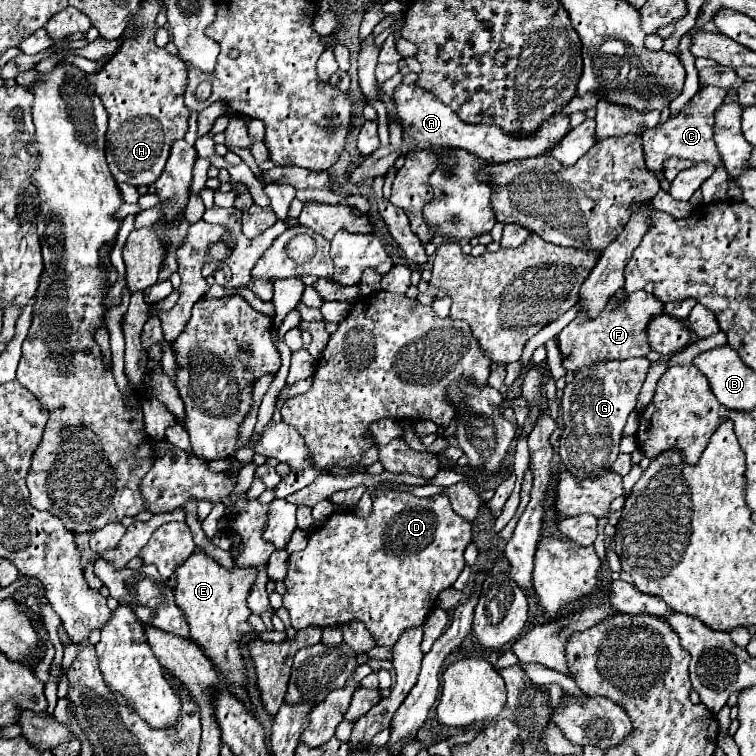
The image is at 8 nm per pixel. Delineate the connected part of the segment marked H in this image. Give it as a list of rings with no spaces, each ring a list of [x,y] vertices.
[[[142,4],[138,12],[142,36],[124,40],[116,54],[104,64],[102,70],[86,74],[94,84],[110,120],[106,132],[106,158],[114,180],[128,182],[132,186],[150,186],[164,170],[170,154],[170,146],[184,138],[188,132],[190,110],[184,104],[184,90],[188,86],[188,66],[156,46],[156,16],[160,4]]]

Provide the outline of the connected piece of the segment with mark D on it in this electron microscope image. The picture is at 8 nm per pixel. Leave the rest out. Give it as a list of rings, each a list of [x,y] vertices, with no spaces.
[[[386,490],[386,492],[380,492],[374,496],[374,508],[372,508],[372,514],[370,518],[358,518],[354,512],[342,512],[342,514],[332,514],[320,528],[314,528],[310,532],[310,538],[308,538],[308,546],[300,552],[294,552],[290,554],[288,558],[288,574],[284,578],[284,584],[286,584],[286,594],[284,594],[284,608],[290,612],[290,620],[292,620],[292,626],[296,630],[302,630],[306,626],[336,626],[336,624],[344,624],[344,622],[350,622],[350,620],[360,620],[366,624],[368,632],[372,632],[374,640],[376,640],[376,646],[388,646],[392,648],[398,640],[398,636],[406,630],[406,628],[414,628],[414,626],[420,626],[426,616],[434,610],[434,602],[438,598],[438,594],[446,588],[450,588],[456,578],[460,576],[462,568],[464,568],[464,548],[472,542],[472,524],[468,524],[468,520],[464,520],[462,516],[458,516],[452,506],[450,506],[450,500],[448,496],[444,494],[436,494],[432,498],[418,498],[414,496],[412,492],[398,492],[398,490]]]

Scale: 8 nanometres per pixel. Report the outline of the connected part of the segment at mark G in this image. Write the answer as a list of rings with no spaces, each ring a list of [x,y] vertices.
[[[628,358],[628,360],[608,360],[608,362],[600,362],[592,368],[584,368],[580,370],[574,380],[570,384],[566,384],[564,388],[564,396],[560,400],[560,418],[564,424],[562,436],[560,436],[560,458],[562,464],[566,466],[566,470],[580,478],[598,478],[606,472],[606,466],[612,466],[614,460],[620,454],[620,438],[622,438],[622,430],[626,426],[626,418],[628,414],[636,408],[636,398],[638,392],[642,388],[642,382],[646,378],[646,372],[650,368],[648,358]]]

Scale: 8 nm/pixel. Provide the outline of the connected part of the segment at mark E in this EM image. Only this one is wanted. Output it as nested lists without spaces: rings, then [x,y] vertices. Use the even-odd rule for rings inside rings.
[[[194,552],[190,554],[180,566],[174,570],[176,586],[174,596],[176,604],[184,612],[192,640],[204,648],[206,656],[216,662],[216,666],[224,672],[224,676],[230,682],[232,694],[236,694],[244,704],[248,702],[246,692],[242,688],[244,684],[244,662],[238,652],[238,640],[252,632],[252,626],[248,626],[250,608],[246,604],[248,592],[252,590],[252,580],[256,580],[256,568],[224,568],[218,564],[212,556],[206,552]]]

